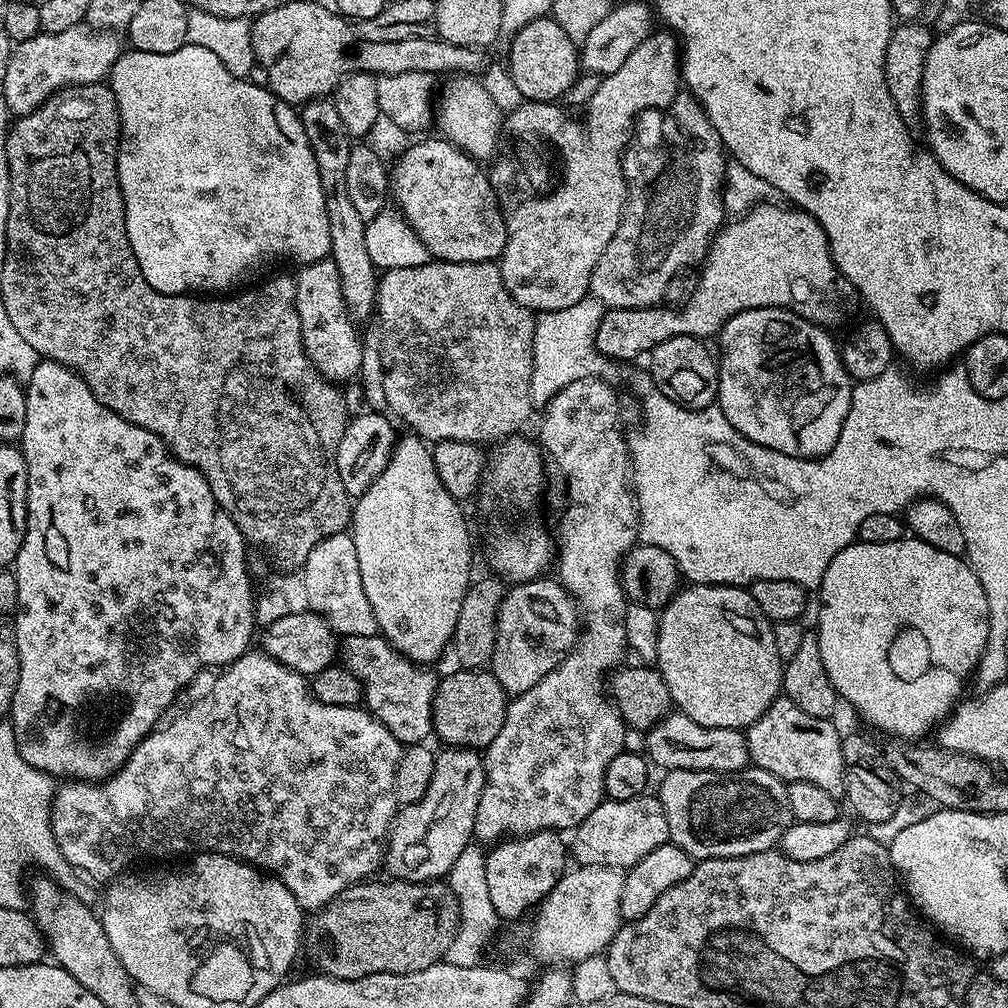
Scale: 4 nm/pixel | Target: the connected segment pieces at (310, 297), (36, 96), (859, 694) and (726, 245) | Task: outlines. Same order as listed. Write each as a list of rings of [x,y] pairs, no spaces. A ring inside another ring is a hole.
[[[325,258],[315,260],[312,264],[305,264],[297,272],[300,273],[295,273],[294,279],[298,322],[308,361],[325,380],[355,381],[360,374],[364,346],[361,333],[356,333],[357,325],[346,310],[346,302],[342,298],[342,282],[338,276],[338,266],[332,259]]]
[[[88,26],[62,30],[41,31],[40,35],[13,47],[6,78],[2,82],[2,94],[13,117],[30,114],[45,104],[58,92],[78,84],[101,83],[111,73],[114,62],[119,58],[122,45],[115,31],[93,30]]]
[[[905,538],[881,544],[847,544],[842,551],[834,554],[834,562],[826,566],[826,574],[818,589],[820,595],[820,613],[816,616],[814,635],[818,638],[818,646],[822,650],[822,666],[826,666],[826,674],[834,686],[837,697],[848,704],[853,704],[860,711],[860,716],[868,724],[873,724],[885,737],[900,737],[903,740],[916,742],[933,731],[956,707],[961,699],[960,691],[964,683],[969,683],[975,673],[978,658],[982,658],[982,650],[988,637],[988,607],[986,606],[986,590],[982,590],[982,582],[978,582],[978,574],[974,574],[971,564],[963,555],[955,556],[945,550],[935,549],[925,541],[917,538]]]
[[[765,202],[757,204],[739,218],[727,221],[712,237],[708,251],[699,265],[700,277],[696,285],[687,293],[684,308],[610,308],[598,322],[596,331],[596,351],[608,360],[632,360],[635,356],[651,353],[657,344],[675,336],[695,336],[697,338],[715,337],[724,323],[734,314],[751,308],[786,308],[802,319],[819,328],[833,330],[844,324],[856,312],[858,293],[852,283],[836,268],[832,251],[828,245],[822,226],[808,212],[801,212],[795,206],[783,203]]]

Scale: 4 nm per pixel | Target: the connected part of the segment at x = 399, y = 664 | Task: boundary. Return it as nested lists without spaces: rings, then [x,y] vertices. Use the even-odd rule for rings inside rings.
[[[379,634],[343,637],[338,644],[338,660],[350,670],[350,674],[354,674],[354,678],[358,678],[358,682],[362,682],[363,707],[372,713],[375,720],[382,722],[382,726],[386,726],[386,730],[390,730],[394,738],[398,738],[401,746],[425,743],[429,739],[427,736],[433,735],[432,707],[438,676],[437,673],[432,673],[431,667],[416,664],[410,658],[400,655],[398,650],[394,650],[394,646],[390,646],[387,638]]]

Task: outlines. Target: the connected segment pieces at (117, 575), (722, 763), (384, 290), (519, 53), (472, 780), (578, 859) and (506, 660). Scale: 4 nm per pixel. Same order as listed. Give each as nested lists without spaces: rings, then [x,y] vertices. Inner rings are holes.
[[[41,359],[31,376],[27,377],[26,426],[24,427],[22,451],[24,453],[24,461],[26,462],[26,470],[28,471],[28,493],[26,494],[28,521],[26,522],[26,534],[22,542],[22,550],[18,550],[18,558],[14,565],[16,581],[18,582],[18,602],[16,603],[14,613],[14,619],[16,619],[14,639],[16,642],[16,653],[20,659],[20,677],[18,678],[16,693],[12,699],[10,723],[14,730],[16,749],[18,750],[18,754],[22,754],[22,758],[26,758],[26,762],[30,762],[30,766],[34,766],[43,772],[49,772],[53,778],[99,782],[107,780],[109,776],[114,775],[128,761],[128,756],[138,746],[138,742],[142,742],[142,738],[150,735],[152,729],[160,723],[162,717],[167,713],[168,707],[176,701],[177,696],[184,691],[187,685],[191,684],[192,679],[199,672],[202,670],[223,669],[225,666],[234,663],[239,656],[243,656],[245,652],[249,651],[251,644],[248,643],[252,640],[252,628],[254,629],[254,625],[256,624],[256,600],[254,599],[254,595],[252,596],[252,576],[248,573],[248,552],[250,553],[250,548],[244,536],[238,530],[238,526],[234,526],[230,514],[226,514],[226,510],[222,510],[222,506],[214,498],[214,494],[210,490],[206,478],[202,478],[202,474],[197,468],[192,467],[191,464],[183,464],[182,461],[177,460],[157,436],[150,434],[150,430],[142,430],[138,426],[126,422],[121,416],[114,414],[114,410],[110,410],[102,402],[98,402],[98,398],[90,390],[90,386],[86,386],[86,382],[81,376],[77,372],[71,372],[66,366],[59,364],[57,360]]]
[[[676,710],[646,732],[646,756],[660,770],[698,770],[699,772],[741,772],[749,767],[748,742],[738,728],[711,728]]]
[[[433,259],[431,262],[413,268],[389,268],[379,277],[376,286],[375,315],[380,316],[380,349],[384,363],[384,385],[386,386],[387,411],[397,421],[409,424],[411,431],[425,442],[437,440],[465,440],[471,444],[481,446],[487,443],[499,442],[515,436],[520,428],[532,416],[534,405],[530,398],[530,374],[532,373],[532,343],[536,329],[536,316],[532,309],[514,302],[502,282],[499,263],[487,260],[486,262],[470,262],[469,264],[455,264],[445,260]]]
[[[551,18],[530,22],[530,26],[522,26],[522,30],[512,36],[506,67],[525,101],[559,101],[582,72],[578,44]]]
[[[445,747],[436,752],[436,761],[434,762],[434,775],[430,778],[430,787],[426,790],[426,794],[418,802],[413,804],[405,804],[397,811],[396,816],[392,819],[392,827],[388,830],[388,839],[386,841],[386,851],[382,857],[383,863],[388,864],[387,875],[394,880],[409,880],[410,882],[422,882],[423,880],[439,880],[447,877],[448,871],[454,866],[454,862],[458,862],[458,854],[462,854],[462,850],[466,850],[466,846],[473,843],[474,840],[474,814],[478,810],[478,798],[482,798],[482,786],[484,785],[484,757],[479,751],[470,748],[454,748]]]
[[[652,794],[629,800],[603,799],[570,836],[570,856],[580,866],[606,866],[627,870],[633,868],[650,850],[669,843],[666,814],[662,802]]]
[[[548,579],[512,584],[496,611],[496,637],[490,670],[512,698],[530,690],[530,686],[538,686],[538,682],[563,662],[580,639],[582,617],[575,600],[559,579]]]

